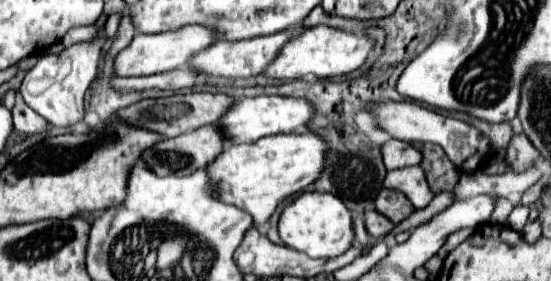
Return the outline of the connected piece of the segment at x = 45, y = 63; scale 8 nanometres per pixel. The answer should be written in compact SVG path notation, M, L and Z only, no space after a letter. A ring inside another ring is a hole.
M101 27L93 39L79 41L71 47L65 47L57 57L55 55L41 57L37 65L29 69L23 79L21 95L25 103L55 127L73 127L77 123L83 123L85 91L89 89L93 77L97 75L97 65L99 65L101 49L105 41L107 41L105 27Z

